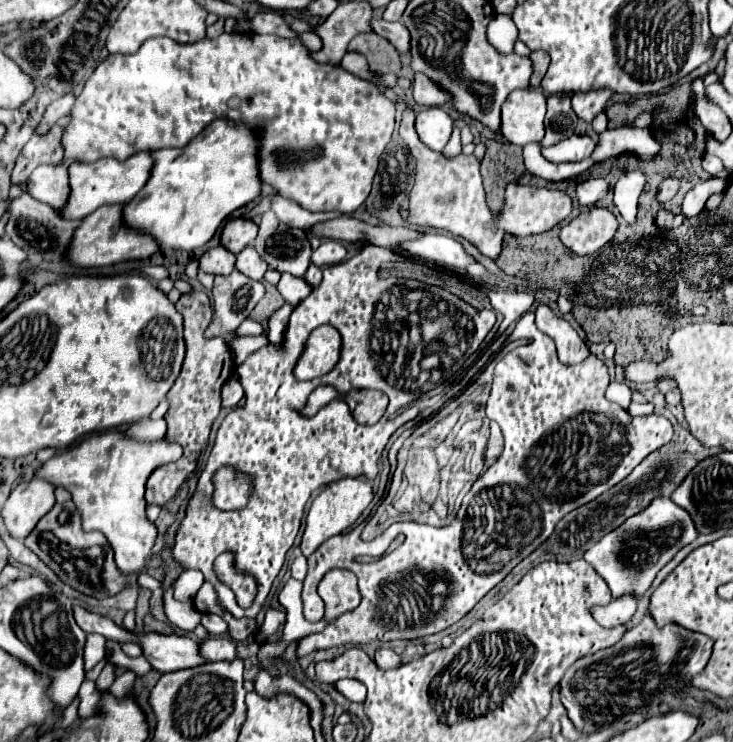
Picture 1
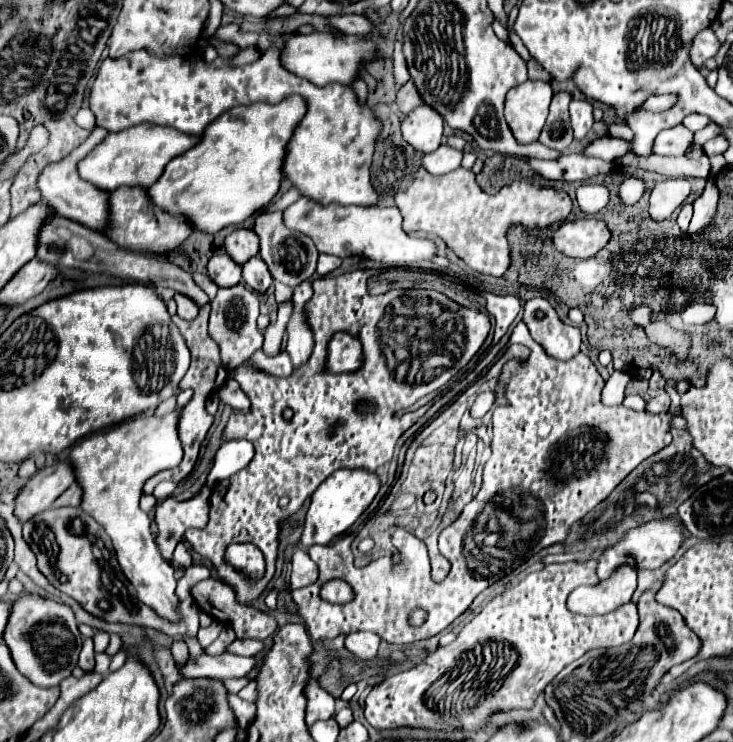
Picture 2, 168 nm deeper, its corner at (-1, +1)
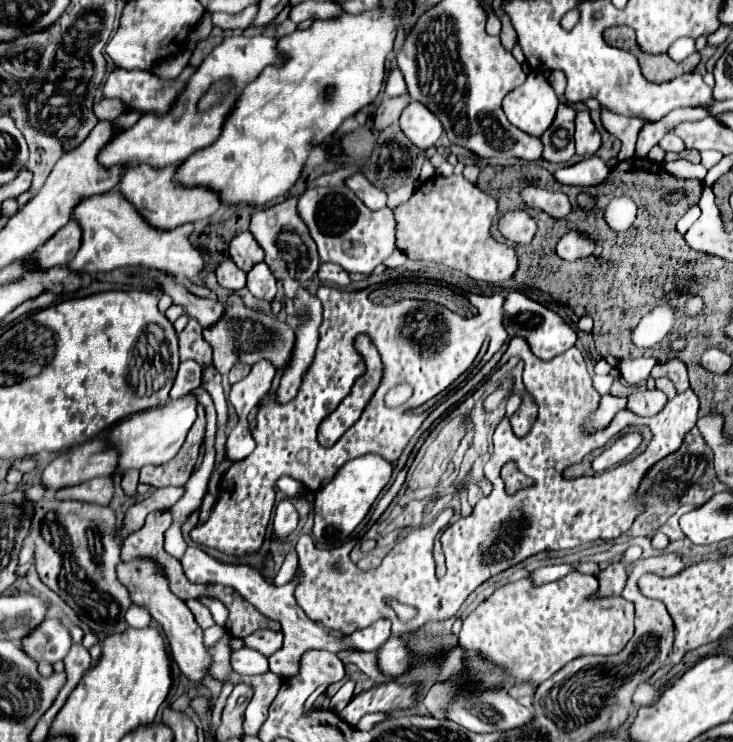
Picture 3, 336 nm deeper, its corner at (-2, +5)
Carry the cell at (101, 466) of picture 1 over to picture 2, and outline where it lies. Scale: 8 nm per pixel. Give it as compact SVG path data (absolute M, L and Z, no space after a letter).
M176 409L164 417L140 415L126 419L108 431L100 431L82 439L78 445L72 447L72 453L68 457L74 465L76 481L84 489L84 499L80 507L88 515L92 515L110 535L122 573L134 585L138 599L154 609L158 617L170 623L180 621L180 601L174 593L174 569L160 557L154 535L150 531L152 517L138 507L138 501L146 479L164 469L172 469L182 461L178 417L180 411Z

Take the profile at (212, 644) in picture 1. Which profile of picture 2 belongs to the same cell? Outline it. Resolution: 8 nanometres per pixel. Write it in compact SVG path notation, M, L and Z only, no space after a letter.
M236 639L228 651L234 655L246 655L246 657L256 657L264 649L264 643L258 639Z

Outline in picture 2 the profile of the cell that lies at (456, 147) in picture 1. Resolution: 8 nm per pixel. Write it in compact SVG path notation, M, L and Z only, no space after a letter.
M442 143L436 151L422 157L422 167L430 175L444 175L444 173L458 169L460 161L462 161L462 151L456 151L456 149L448 147L446 143Z

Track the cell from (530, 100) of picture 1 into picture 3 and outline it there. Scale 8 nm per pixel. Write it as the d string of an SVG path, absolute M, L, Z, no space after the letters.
M529 73L527 81L503 99L503 111L511 125L533 137L541 137L553 123L557 105L559 99L543 73Z

